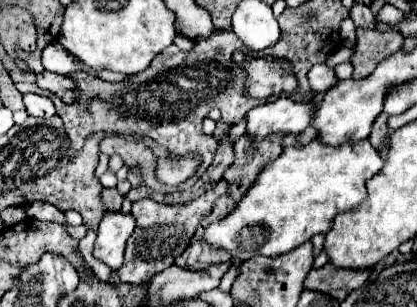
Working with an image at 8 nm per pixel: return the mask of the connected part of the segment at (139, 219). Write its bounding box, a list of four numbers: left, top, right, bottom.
[118,181,226,285]

